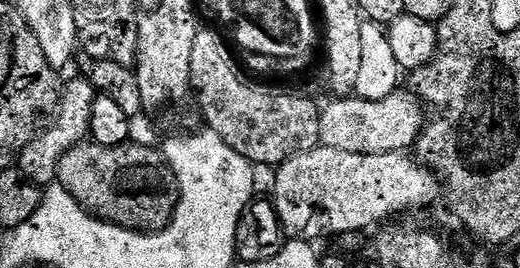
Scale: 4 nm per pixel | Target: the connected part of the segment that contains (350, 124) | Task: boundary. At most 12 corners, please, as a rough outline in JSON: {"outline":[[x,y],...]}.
{"outline":[[410,90],[335,98],[319,114],[322,147],[407,152],[425,105]]}

